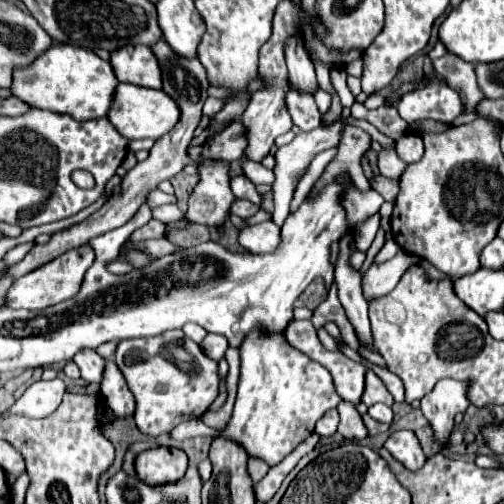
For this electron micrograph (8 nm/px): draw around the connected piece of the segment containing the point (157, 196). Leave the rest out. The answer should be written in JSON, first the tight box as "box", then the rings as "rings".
{"box":[147,191,176,209],"rings":[[[151,191],[151,193],[147,195],[147,205],[149,205],[151,209],[155,209],[155,207],[159,207],[159,205],[176,202],[175,196],[165,194],[161,191]]]}

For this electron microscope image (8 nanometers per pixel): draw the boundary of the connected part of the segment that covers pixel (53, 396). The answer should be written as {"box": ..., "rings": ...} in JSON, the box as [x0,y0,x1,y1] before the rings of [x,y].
{"box":[7,377,65,419],"rings":[[[57,377],[53,381],[35,381],[27,387],[23,397],[7,411],[11,415],[25,415],[31,419],[41,419],[51,415],[65,393],[65,383]]]}

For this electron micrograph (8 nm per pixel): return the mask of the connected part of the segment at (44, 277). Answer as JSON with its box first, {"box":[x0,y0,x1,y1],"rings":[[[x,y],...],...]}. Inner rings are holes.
{"box":[7,245,95,309],"rings":[[[87,245],[59,255],[51,263],[47,263],[35,271],[27,273],[25,277],[19,277],[17,281],[13,281],[11,289],[7,291],[7,305],[13,309],[45,309],[45,307],[57,305],[61,301],[73,299],[79,293],[83,277],[87,273],[87,269],[93,265],[93,261],[95,261],[95,253]]]}

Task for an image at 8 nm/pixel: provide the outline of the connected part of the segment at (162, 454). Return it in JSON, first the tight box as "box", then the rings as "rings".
{"box":[135,447,187,485],"rings":[[[155,447],[135,457],[137,477],[149,485],[159,485],[167,481],[177,481],[185,475],[187,455],[173,447]]]}

